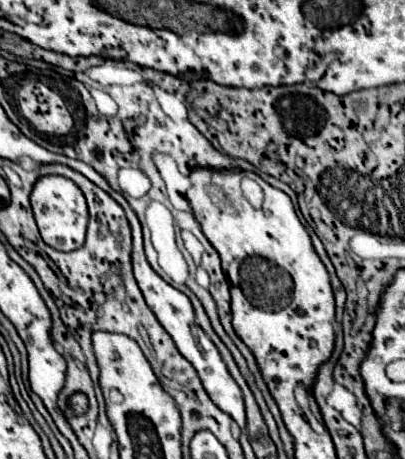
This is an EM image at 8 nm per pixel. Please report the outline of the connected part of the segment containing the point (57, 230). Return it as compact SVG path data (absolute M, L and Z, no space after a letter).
M57 175L41 177L33 187L31 207L35 213L35 221L39 223L41 237L47 245L51 245L57 251L75 251L85 245L89 215L87 215L85 197L75 183L71 183L65 177L57 177Z

